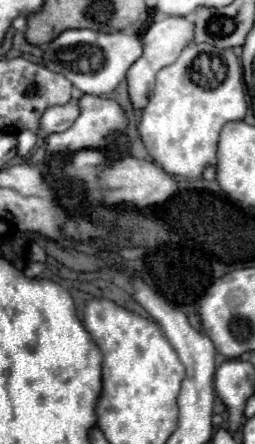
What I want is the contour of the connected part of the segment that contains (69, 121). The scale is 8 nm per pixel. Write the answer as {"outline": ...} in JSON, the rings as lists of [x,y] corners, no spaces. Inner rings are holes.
{"outline":[[[72,98],[64,106],[52,106],[52,108],[48,108],[42,114],[42,118],[40,118],[40,130],[46,132],[46,134],[64,132],[64,130],[68,130],[74,124],[74,120],[76,120],[78,114],[80,114],[78,98]]]}

